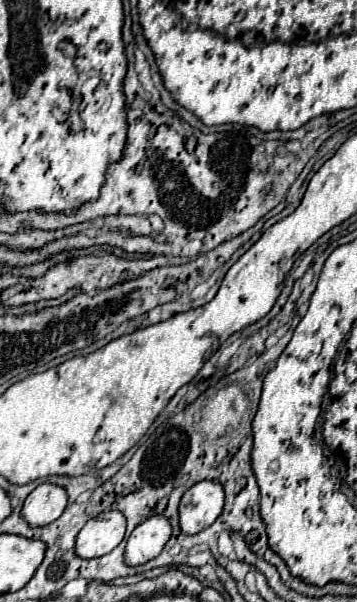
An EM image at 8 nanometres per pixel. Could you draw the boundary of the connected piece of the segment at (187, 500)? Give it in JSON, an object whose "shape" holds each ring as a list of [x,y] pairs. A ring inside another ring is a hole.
{"shape":[[[203,480],[191,486],[179,504],[183,534],[197,534],[209,528],[223,510],[223,486],[213,480]]]}

